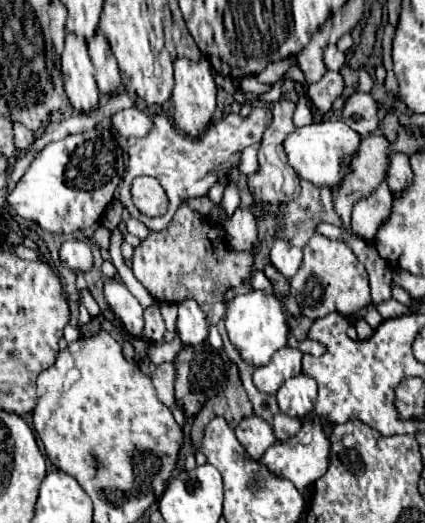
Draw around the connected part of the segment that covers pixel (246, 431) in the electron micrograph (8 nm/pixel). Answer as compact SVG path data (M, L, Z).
M257 416L243 418L239 422L239 426L235 428L235 436L245 446L247 454L253 460L259 460L265 454L265 450L271 444L275 444L275 436L273 436L271 424L265 422L263 418L257 418Z

